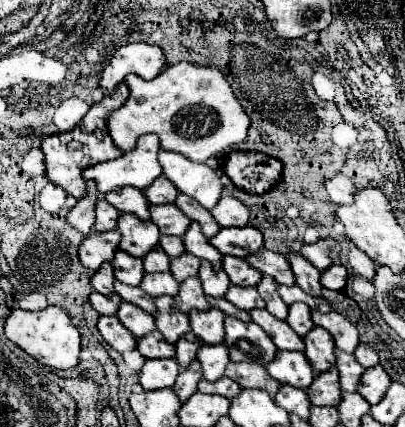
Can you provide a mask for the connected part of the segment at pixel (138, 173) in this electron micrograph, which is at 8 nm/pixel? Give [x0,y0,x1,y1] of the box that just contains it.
[83,135,161,193]

